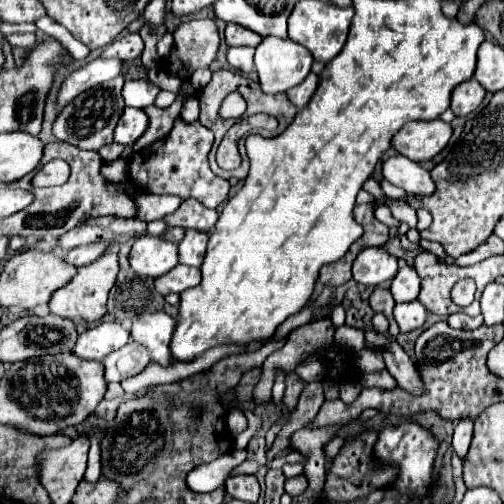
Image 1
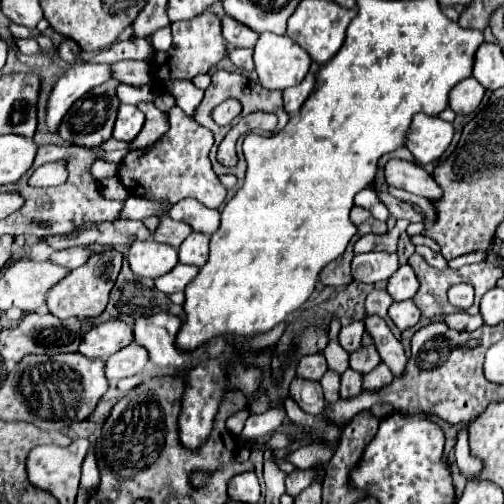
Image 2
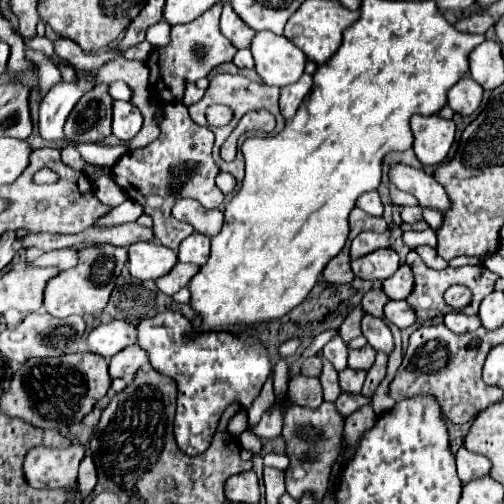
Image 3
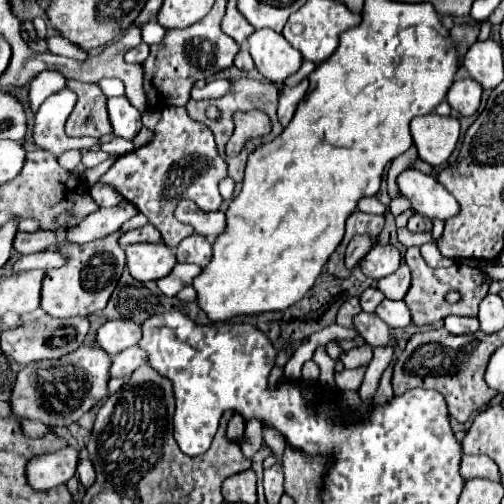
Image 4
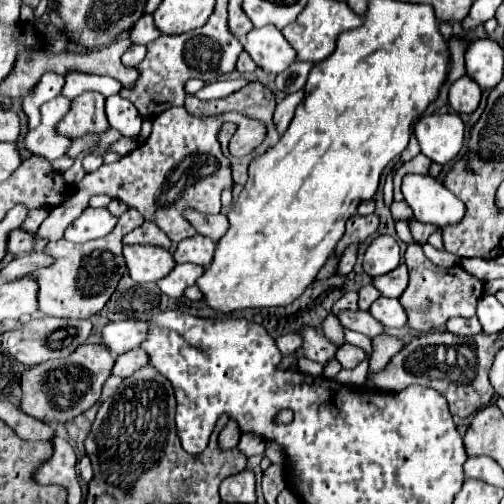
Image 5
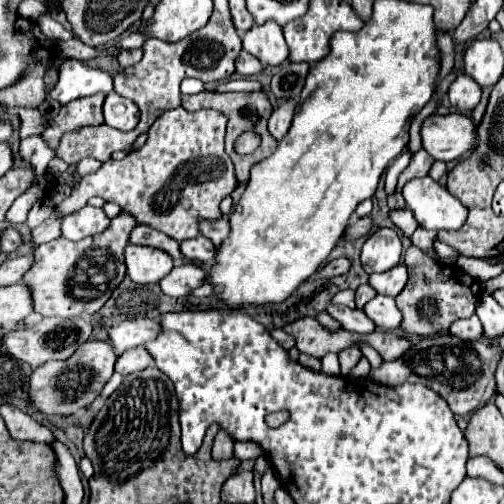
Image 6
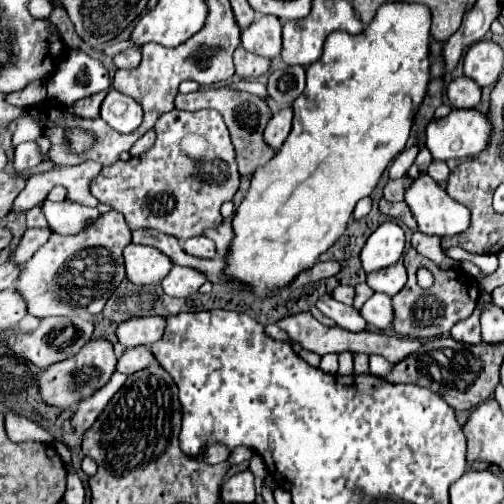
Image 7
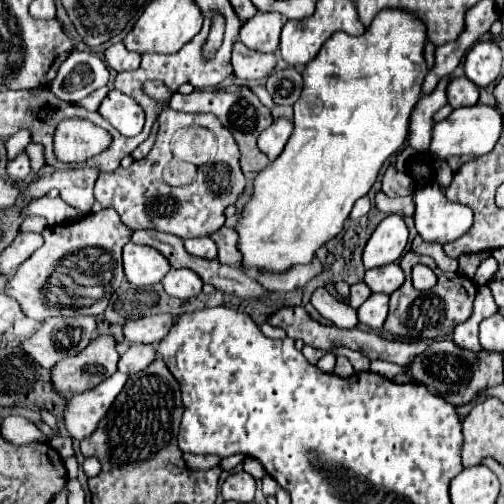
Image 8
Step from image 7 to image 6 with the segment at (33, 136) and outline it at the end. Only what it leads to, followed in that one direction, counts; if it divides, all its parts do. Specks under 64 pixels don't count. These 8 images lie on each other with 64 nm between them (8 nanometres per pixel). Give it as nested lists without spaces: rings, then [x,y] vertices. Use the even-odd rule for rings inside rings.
[[[20,108],[20,138],[28,134],[38,134],[46,128],[46,118],[38,112],[38,108]]]

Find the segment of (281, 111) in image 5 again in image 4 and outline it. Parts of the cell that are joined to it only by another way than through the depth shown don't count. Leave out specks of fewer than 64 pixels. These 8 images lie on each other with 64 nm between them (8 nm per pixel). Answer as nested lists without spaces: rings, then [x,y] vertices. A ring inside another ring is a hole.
[[[304,78],[300,84],[296,84],[292,88],[282,90],[280,104],[278,104],[278,118],[280,118],[282,126],[286,126],[292,120],[292,116],[296,112],[296,106],[306,96],[306,92],[308,92],[308,78]]]

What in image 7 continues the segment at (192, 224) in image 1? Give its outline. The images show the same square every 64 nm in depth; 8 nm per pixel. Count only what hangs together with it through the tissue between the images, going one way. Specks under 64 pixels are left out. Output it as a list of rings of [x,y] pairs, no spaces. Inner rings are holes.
[[[222,222],[222,224],[218,224],[216,228],[204,230],[204,236],[208,236],[210,240],[214,240],[218,254],[224,258],[226,252],[228,252],[228,246],[230,246],[230,240],[232,240],[234,232],[232,232],[232,226],[230,226],[228,222]]]

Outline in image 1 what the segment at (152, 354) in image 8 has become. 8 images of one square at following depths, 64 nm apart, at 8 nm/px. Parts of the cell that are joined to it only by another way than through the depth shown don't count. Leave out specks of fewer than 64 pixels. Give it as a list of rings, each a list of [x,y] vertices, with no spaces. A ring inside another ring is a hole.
[[[128,342],[124,348],[112,352],[106,360],[106,380],[108,382],[122,382],[124,378],[136,376],[150,364],[148,350],[136,342]]]

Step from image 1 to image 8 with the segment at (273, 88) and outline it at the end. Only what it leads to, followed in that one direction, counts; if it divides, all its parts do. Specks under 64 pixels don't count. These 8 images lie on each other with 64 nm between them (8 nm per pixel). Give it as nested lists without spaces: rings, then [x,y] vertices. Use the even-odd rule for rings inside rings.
[[[258,12],[250,18],[240,30],[240,42],[246,44],[250,50],[272,54],[278,52],[280,30],[282,30],[282,16],[276,12]]]

